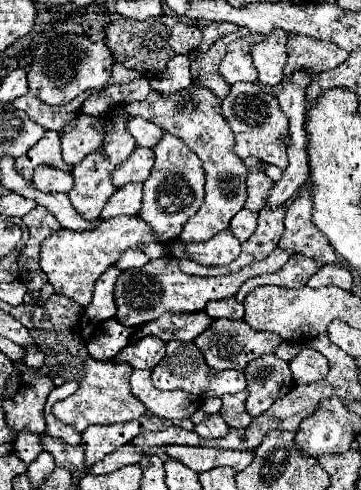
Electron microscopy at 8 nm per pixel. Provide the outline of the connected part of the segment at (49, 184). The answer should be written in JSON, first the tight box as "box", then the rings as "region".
{"box":[32,165,74,193],"region":[[[50,165],[36,167],[32,183],[36,189],[40,189],[44,193],[68,193],[74,187],[70,171],[60,171]]]}

